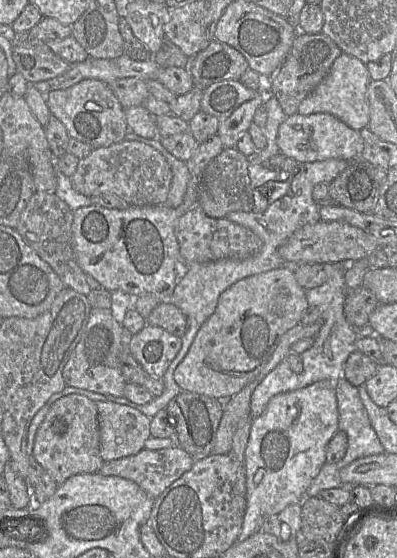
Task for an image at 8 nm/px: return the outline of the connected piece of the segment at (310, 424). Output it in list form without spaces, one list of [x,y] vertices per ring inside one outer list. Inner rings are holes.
[[[321,380],[301,389],[274,395],[264,411],[251,421],[250,435],[244,453],[246,475],[246,511],[236,542],[242,542],[260,531],[263,517],[276,514],[292,504],[302,503],[312,480],[326,463],[326,447],[338,429],[339,414],[335,380]]]

